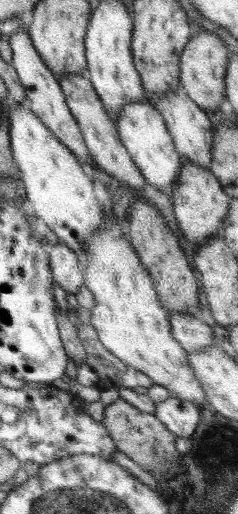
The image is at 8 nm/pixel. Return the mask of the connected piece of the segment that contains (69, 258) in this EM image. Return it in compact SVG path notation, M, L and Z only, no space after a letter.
M62 242L49 246L48 252L53 279L67 294L76 294L85 284L80 256Z

